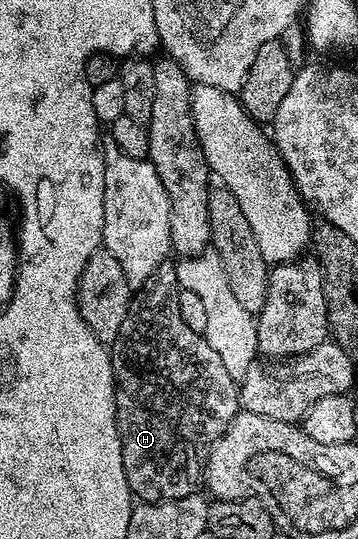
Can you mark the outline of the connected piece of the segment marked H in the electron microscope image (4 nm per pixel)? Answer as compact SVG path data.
M168 261L157 265L153 273L149 276L149 281L145 281L131 296L131 303L127 306L127 316L125 321L121 321L121 333L117 333L114 343L110 344L111 364L113 365L113 377L115 378L115 412L119 422L119 436L121 437L121 457L123 458L123 468L125 477L129 481L129 489L136 500L145 503L160 503L170 499L180 499L196 494L204 486L207 473L207 458L215 448L215 443L229 429L229 425L235 420L236 415L241 410L239 402L239 388L237 380L225 370L221 357L209 345L209 341L203 338L200 332L189 329L185 321L181 321L181 309L179 308L179 282L177 281L177 271L175 263Z

